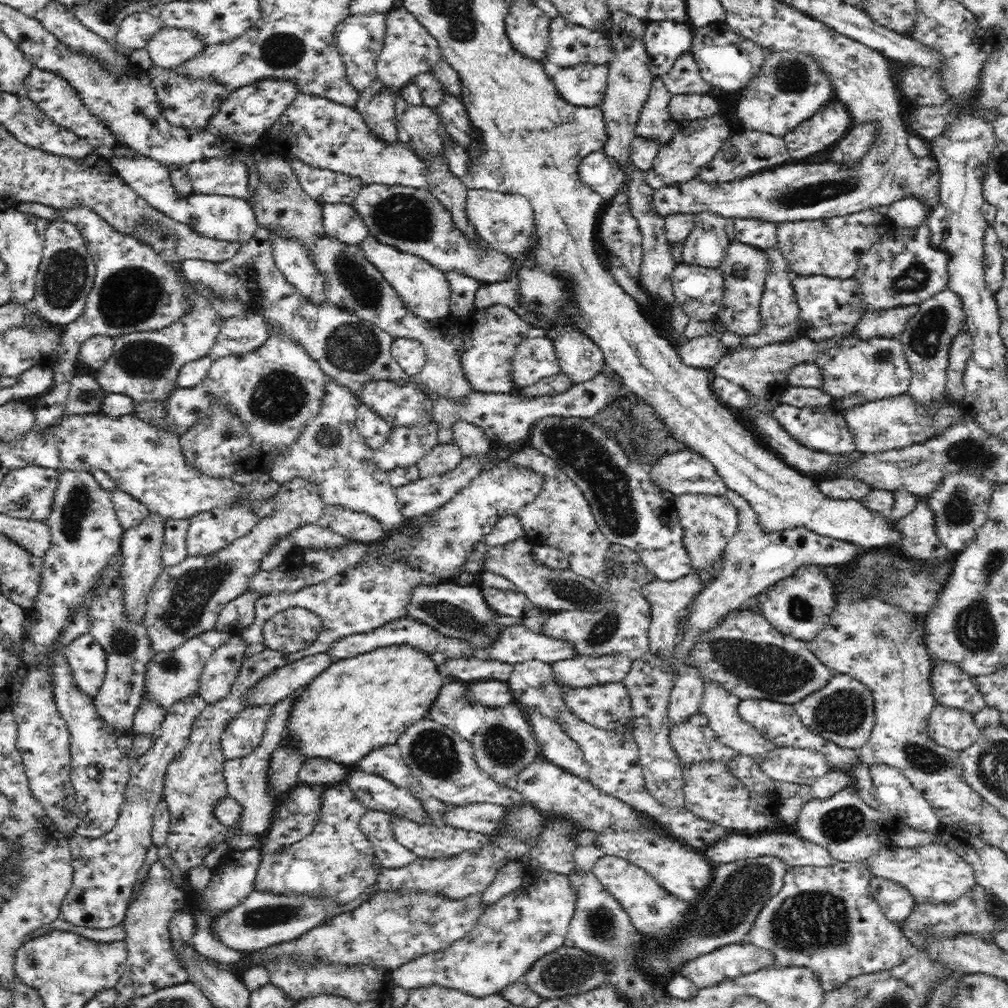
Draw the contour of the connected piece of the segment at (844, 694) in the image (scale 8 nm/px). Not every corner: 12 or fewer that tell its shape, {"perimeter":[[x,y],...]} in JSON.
{"perimeter":[[831,671],[796,705],[817,736],[858,752],[875,726],[873,692]]}

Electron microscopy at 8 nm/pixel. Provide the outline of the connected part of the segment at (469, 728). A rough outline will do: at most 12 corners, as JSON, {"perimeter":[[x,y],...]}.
{"perimeter":[[440,694],[432,719],[472,746],[481,774],[506,785],[543,758],[517,702],[487,708]]}

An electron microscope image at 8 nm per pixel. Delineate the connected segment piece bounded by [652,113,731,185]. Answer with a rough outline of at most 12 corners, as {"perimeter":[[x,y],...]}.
{"perimeter":[[716,113],[676,123],[652,167],[663,184],[694,179],[731,130]]}

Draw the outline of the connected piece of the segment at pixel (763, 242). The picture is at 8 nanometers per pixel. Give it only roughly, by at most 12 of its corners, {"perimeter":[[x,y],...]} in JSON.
{"perimeter":[[736,219],[735,240],[760,249],[777,246],[775,225]]}

